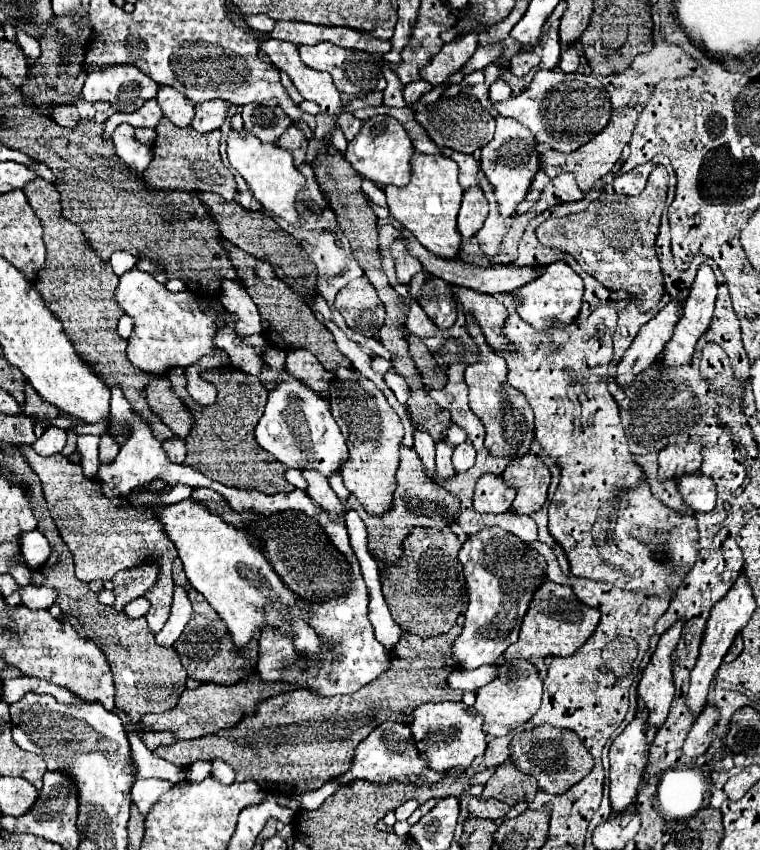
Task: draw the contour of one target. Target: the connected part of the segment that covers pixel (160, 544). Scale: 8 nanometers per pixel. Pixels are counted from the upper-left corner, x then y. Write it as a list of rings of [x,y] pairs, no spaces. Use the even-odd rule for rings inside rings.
[[[29,444],[19,446],[21,456],[27,460],[31,470],[39,476],[45,500],[49,504],[49,512],[57,524],[57,530],[75,556],[75,576],[83,582],[91,580],[111,580],[119,570],[137,566],[143,556],[155,558],[161,568],[159,584],[155,584],[155,590],[147,592],[145,598],[151,602],[151,608],[147,612],[147,624],[149,632],[155,634],[163,628],[163,624],[169,618],[171,602],[173,602],[173,580],[171,580],[171,564],[177,558],[177,550],[173,542],[169,540],[167,532],[163,530],[163,524],[159,518],[151,514],[151,510],[137,510],[129,498],[119,496],[105,496],[99,480],[89,480],[83,474],[81,464],[71,462],[63,454],[53,456],[39,456]]]

